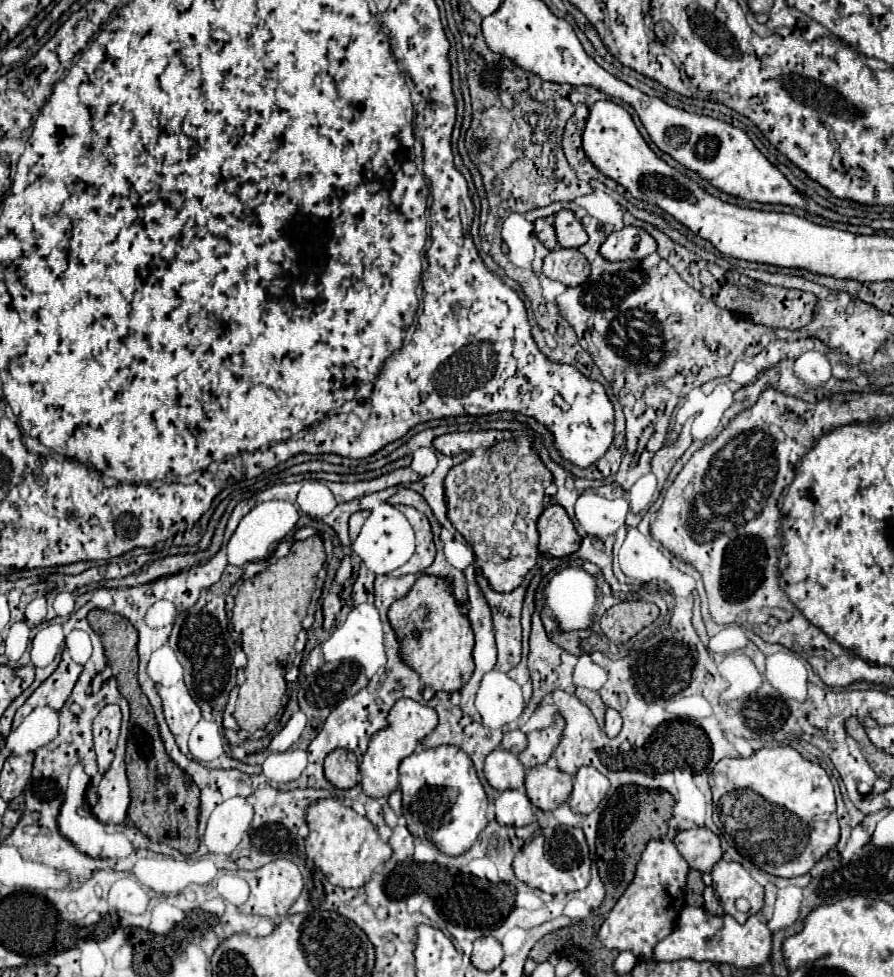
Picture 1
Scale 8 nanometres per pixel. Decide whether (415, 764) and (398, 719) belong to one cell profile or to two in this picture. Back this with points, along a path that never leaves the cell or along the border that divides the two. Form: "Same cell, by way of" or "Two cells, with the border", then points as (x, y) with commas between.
Two cells, with the border (399, 789), (398, 769), (400, 763), (406, 757), (409, 757), (410, 755), (412, 755), (412, 753), (415, 753)

